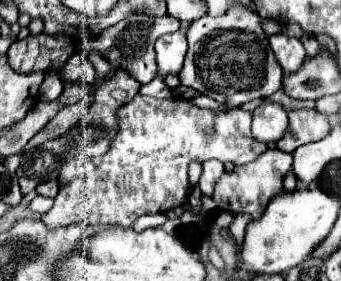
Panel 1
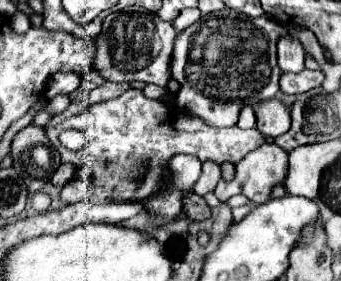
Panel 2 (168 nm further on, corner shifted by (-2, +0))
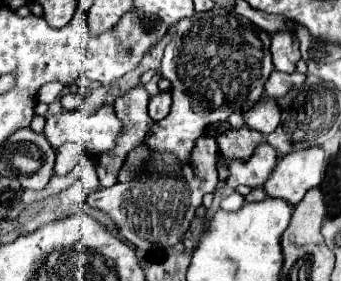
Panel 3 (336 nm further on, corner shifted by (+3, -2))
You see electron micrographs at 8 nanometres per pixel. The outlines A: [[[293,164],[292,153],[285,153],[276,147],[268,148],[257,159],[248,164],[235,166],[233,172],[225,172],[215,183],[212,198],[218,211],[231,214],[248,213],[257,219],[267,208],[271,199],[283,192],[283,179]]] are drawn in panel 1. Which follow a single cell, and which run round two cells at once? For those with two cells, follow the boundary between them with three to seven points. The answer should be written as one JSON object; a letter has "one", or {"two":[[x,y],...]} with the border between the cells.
{"A":"one"}

